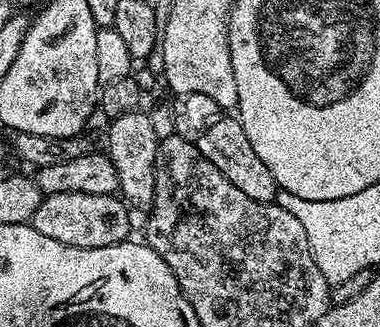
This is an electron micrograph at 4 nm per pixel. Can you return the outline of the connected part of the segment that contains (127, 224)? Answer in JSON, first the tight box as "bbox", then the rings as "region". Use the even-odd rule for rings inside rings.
{"bbox":[29,192,132,248],"region":[[[52,192],[44,195],[41,206],[37,206],[37,214],[29,221],[37,234],[45,234],[45,238],[53,238],[65,246],[74,248],[100,248],[121,244],[132,235],[131,216],[128,205],[118,195],[106,196],[105,194],[85,194],[84,192]]]}

